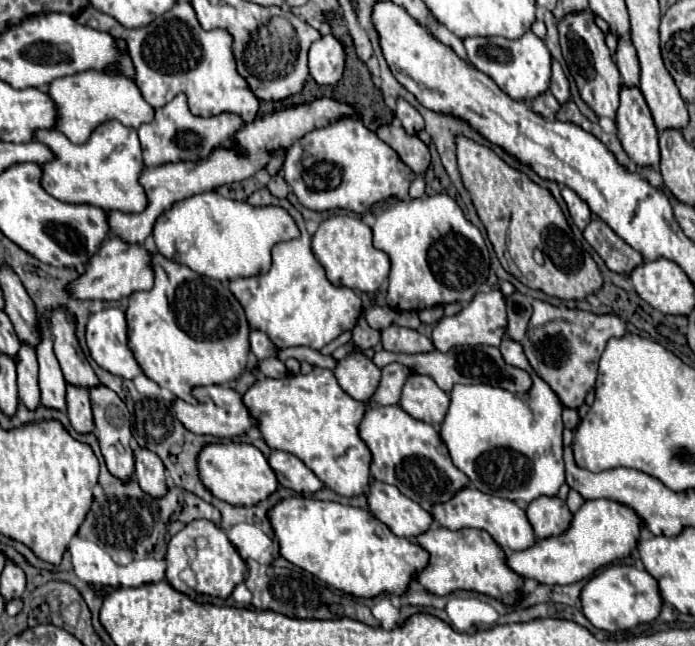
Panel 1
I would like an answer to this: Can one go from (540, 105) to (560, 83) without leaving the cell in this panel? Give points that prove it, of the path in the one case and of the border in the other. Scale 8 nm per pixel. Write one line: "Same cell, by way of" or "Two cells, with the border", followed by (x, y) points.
Two cells, with the border (549, 91), (551, 92), (551, 94), (553, 94), (553, 96), (555, 96), (556, 101), (559, 101), (559, 104), (562, 105)

